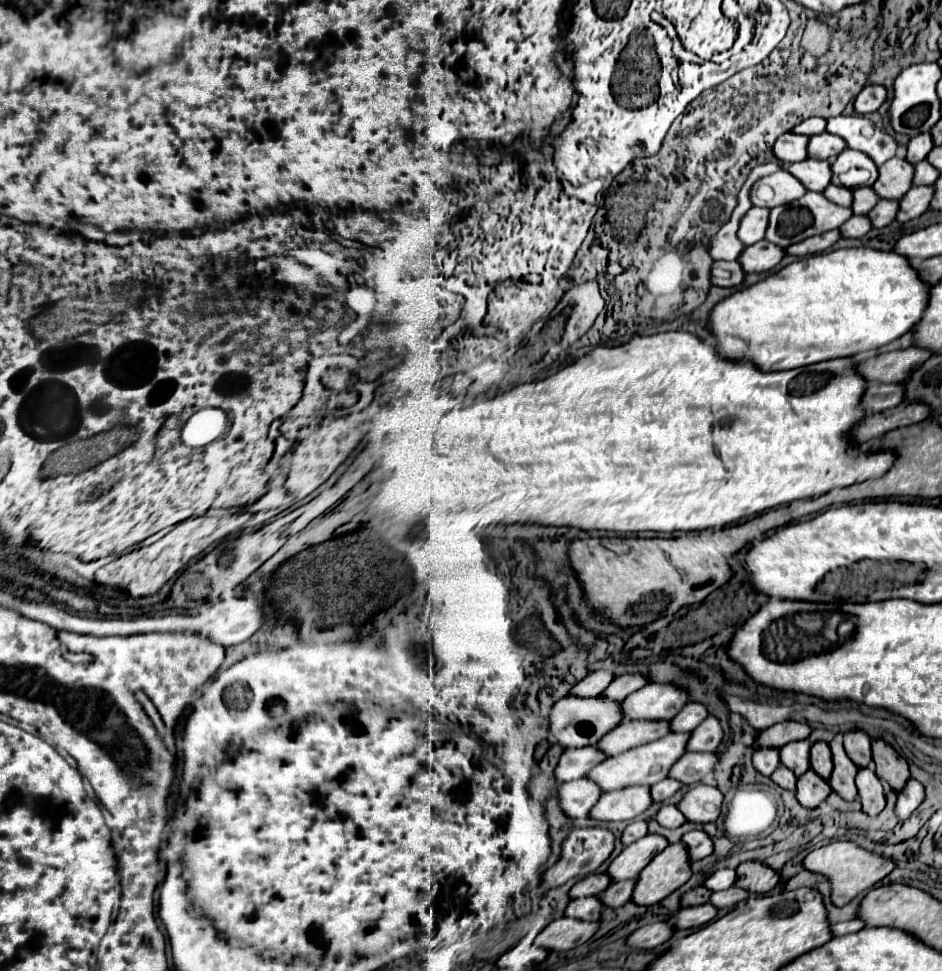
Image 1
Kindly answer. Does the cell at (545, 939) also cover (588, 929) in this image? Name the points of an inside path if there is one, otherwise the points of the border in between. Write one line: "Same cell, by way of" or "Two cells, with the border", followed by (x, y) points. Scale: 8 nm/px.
Same cell, by way of (566, 935)

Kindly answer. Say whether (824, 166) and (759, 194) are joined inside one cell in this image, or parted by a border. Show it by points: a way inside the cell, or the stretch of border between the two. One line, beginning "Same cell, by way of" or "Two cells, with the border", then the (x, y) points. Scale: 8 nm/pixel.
Two cells, with the border (786, 167), (787, 170), (794, 177), (796, 177), (798, 181), (800, 181), (800, 183), (807, 189), (807, 191)

